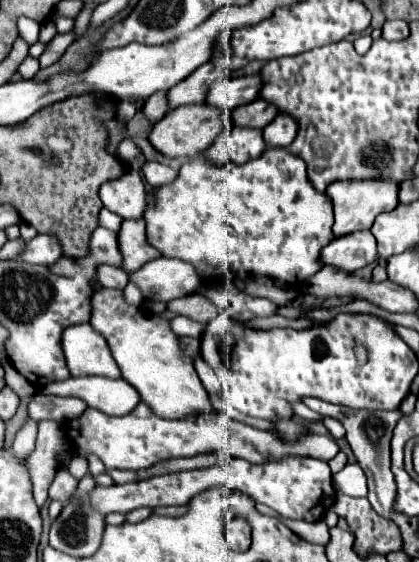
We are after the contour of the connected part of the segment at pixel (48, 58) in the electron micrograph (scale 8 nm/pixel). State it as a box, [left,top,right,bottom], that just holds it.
[39,30,75,68]

